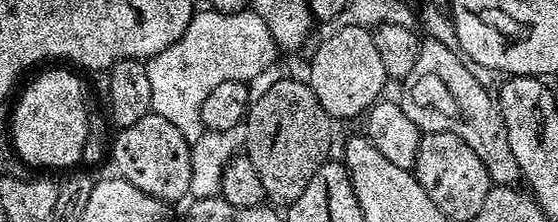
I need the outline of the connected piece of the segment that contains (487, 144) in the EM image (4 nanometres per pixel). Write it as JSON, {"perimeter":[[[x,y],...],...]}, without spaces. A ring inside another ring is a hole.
{"perimeter":[[[427,36],[421,40],[414,67],[401,80],[400,108],[423,134],[450,132],[462,137],[486,165],[495,186],[515,186],[521,180],[514,153],[511,152],[505,121],[495,98],[466,67],[467,62],[453,49]]]}

